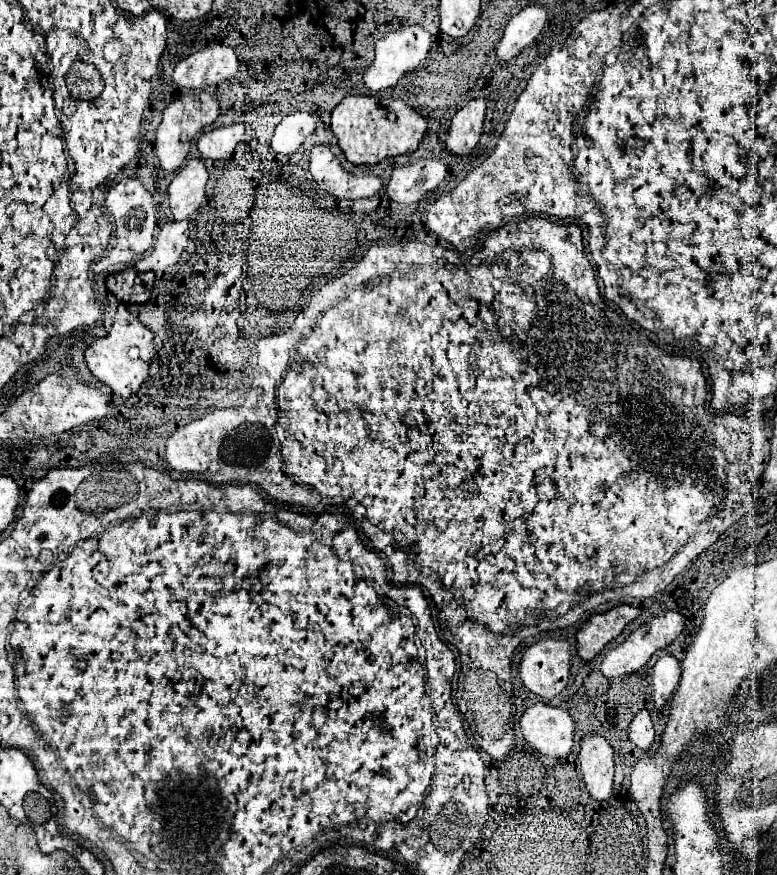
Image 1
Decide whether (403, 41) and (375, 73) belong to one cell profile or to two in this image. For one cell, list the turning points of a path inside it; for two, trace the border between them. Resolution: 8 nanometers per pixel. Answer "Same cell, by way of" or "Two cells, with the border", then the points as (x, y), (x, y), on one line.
Same cell, by way of (391, 57)

